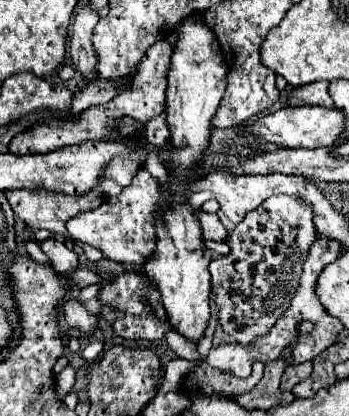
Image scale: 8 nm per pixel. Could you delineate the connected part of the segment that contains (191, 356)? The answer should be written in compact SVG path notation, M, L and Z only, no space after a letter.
M170 330L170 346L182 358L188 358L188 360L198 360L200 358L196 348L188 340L184 340L178 332L174 332L174 330Z

